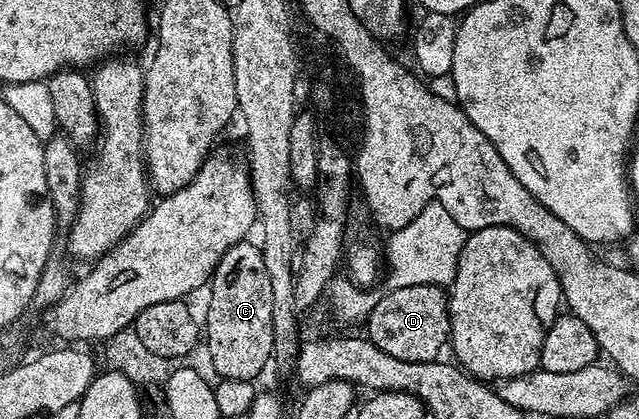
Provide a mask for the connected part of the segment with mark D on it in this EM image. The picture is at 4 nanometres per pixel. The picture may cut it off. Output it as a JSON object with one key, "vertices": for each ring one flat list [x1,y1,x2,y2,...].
{"vertices":[[407,285,407,289,395,289,382,294,367,317,367,337,383,353,399,357,399,361,434,361,441,350,446,350,449,339,449,296,446,288,435,285]]}

